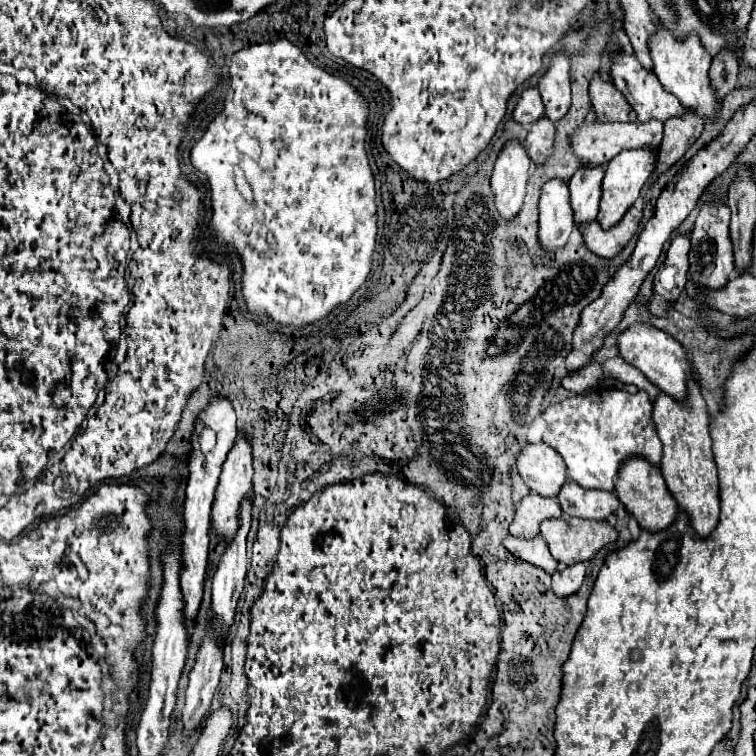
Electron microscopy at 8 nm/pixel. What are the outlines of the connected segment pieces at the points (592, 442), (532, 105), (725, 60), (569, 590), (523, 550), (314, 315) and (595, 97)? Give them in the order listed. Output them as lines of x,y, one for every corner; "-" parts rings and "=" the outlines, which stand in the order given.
599,387
547,407
543,411
547,423
543,441
561,453
567,465
567,479
585,489
613,491
619,467
627,457
643,455
657,467
661,463
661,441
651,421
651,409
653,405
647,391
631,395
613,387
=
527,87
517,103
515,103
515,111
513,111
513,119
519,121
519,123
533,123
537,121
539,117
543,117
545,113
545,107
543,107
543,101
541,101
541,95
539,95
539,89
537,87
=
723,49
723,53
717,53
711,63
711,83
715,83
715,93
719,93
719,101
729,95
737,85
739,75
739,59
731,49
=
585,563
569,565
553,575
553,593
557,597
569,597
581,587
583,579
585,579
=
505,537
503,539
503,545
519,559
535,565
535,567
541,567
549,573
555,573
557,571
557,561
551,557
549,549
547,549
547,543
543,541
543,537
533,537
533,539
519,539
519,537
=
287,39
273,43
259,43
241,49
231,57
231,87
223,105
223,111
209,123
205,135
191,149
191,163
209,179
213,199
211,233
213,239
225,245
233,245
243,261
243,297
247,309
255,317
269,317
283,325
303,327
307,323
323,319
335,305
345,303
365,283
371,269
371,253
375,249
377,235
377,205
375,205
375,183
365,153
367,137
367,103
359,93
339,77
331,77
321,67
315,67
307,57
=
601,73
593,75
589,83
589,99
599,121
629,121
631,107
623,93
619,93
611,81
605,81

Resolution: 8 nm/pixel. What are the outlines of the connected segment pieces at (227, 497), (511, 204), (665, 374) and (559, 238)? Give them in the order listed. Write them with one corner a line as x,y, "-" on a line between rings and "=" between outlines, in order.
239,429
239,435
235,439
235,445
227,453
227,461
223,463
223,473
219,479
219,487
215,491
215,501
213,501
213,511
211,511
211,527
221,535
225,541
229,541
235,531
239,529
239,507
241,499
253,489
251,477
253,477
253,467
251,467
251,441
247,437
245,429
=
509,139
493,167
491,189
495,193
495,205
505,219
513,219
525,199
525,185
529,179
531,159
519,139
=
633,323
617,335
617,351
619,351
621,359
625,359
633,367
637,367
655,387
659,387
661,391
669,393
671,397
675,397
679,401
685,399
685,395
687,395
685,377
687,377
687,373
691,373
693,365
691,365
691,361
687,361
687,355
675,337
671,337
669,333
663,333
661,329
657,329
649,323
=
551,179
541,189
539,199
539,241
547,251
563,247
575,227
569,205
569,185
563,179

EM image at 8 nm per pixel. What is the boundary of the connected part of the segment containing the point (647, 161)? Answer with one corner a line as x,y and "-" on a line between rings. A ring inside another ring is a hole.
647,147
629,149
629,151
619,153
615,159
611,159
607,163
607,171
605,171
605,179
603,179
601,209
597,215
597,221
601,223
603,229
617,225
617,221
625,215
625,211
635,203
641,189
653,179
655,167
657,167
657,155
659,155
659,147
655,147
655,149
647,149

